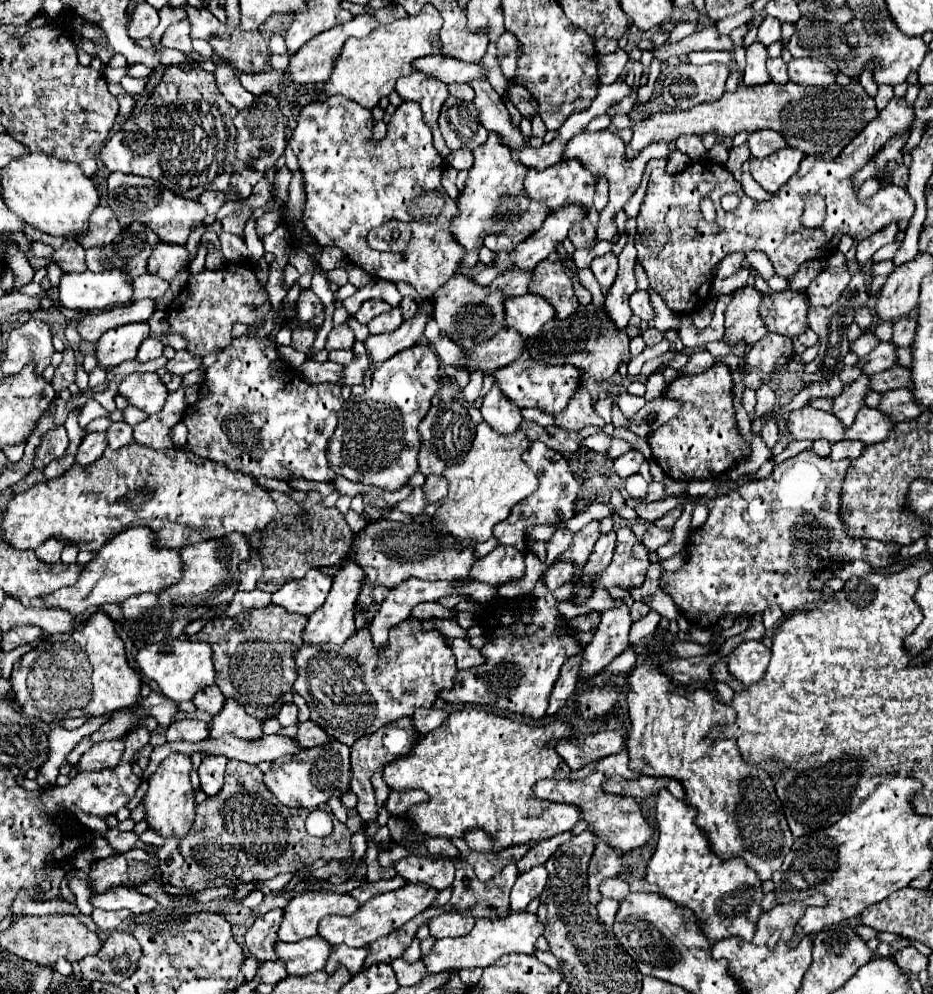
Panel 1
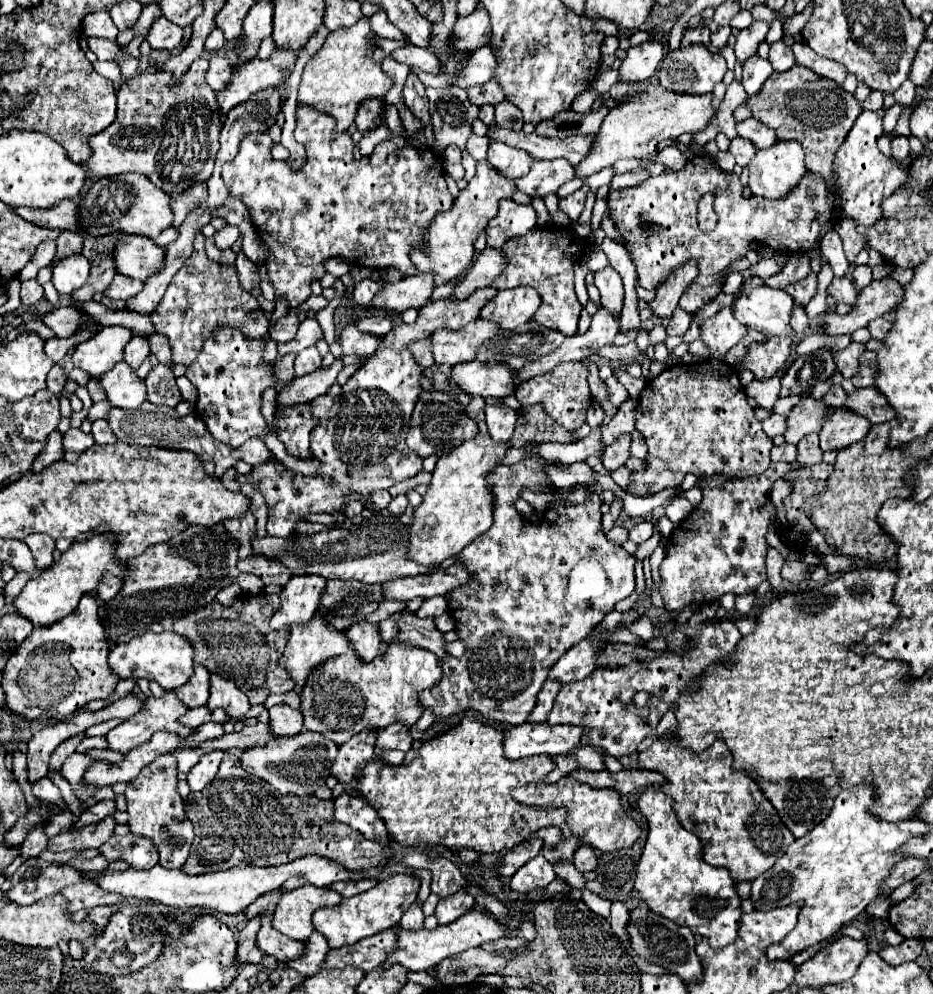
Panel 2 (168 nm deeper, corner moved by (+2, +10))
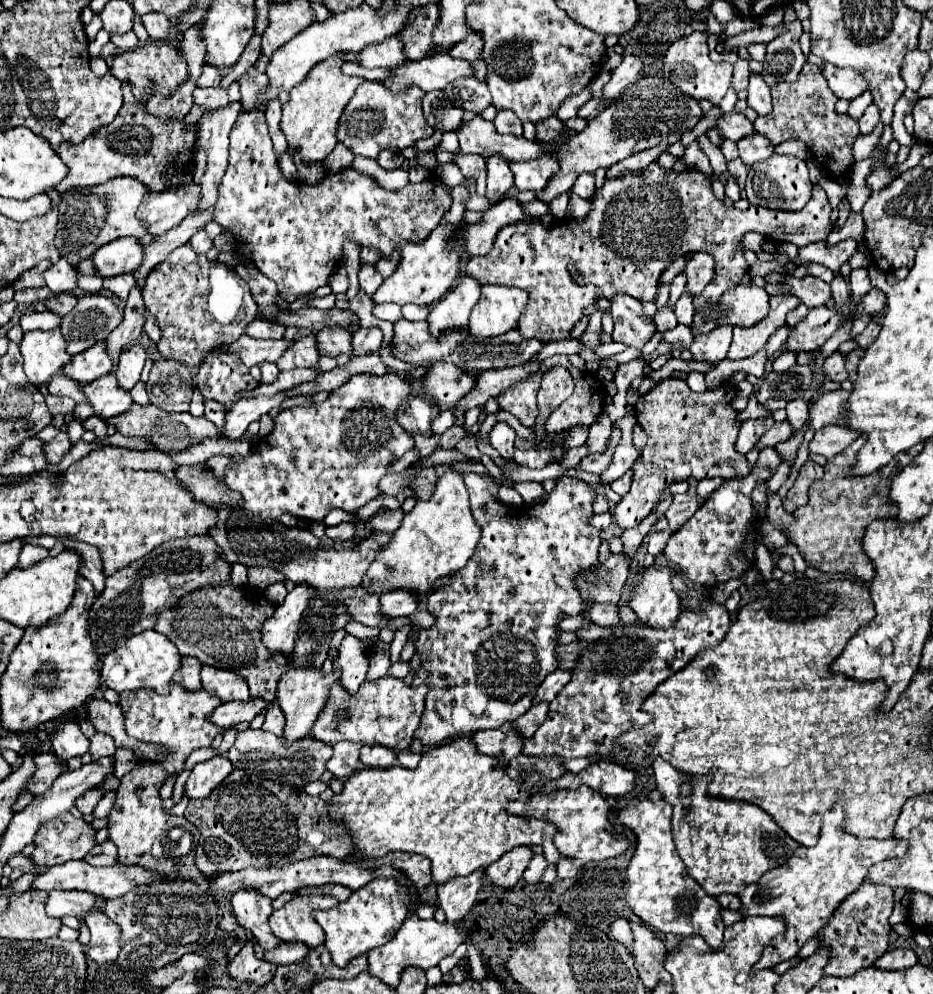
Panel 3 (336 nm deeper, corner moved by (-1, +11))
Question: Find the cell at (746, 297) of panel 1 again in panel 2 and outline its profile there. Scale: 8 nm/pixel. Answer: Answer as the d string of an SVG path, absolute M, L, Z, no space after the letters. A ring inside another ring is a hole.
M723 308L723 310L719 310L717 316L705 320L705 324L701 326L699 338L709 348L709 352L711 352L709 358L721 360L725 356L725 352L731 346L735 346L745 334L747 334L747 328L733 318L731 308Z

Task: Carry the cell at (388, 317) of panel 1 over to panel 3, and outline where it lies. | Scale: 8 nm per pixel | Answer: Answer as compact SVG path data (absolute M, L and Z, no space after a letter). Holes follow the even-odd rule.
M360 327L352 337L354 355L364 355L364 353L370 353L370 351L378 351L380 345L382 345L382 337L384 337L384 333L378 327L368 327L368 329Z

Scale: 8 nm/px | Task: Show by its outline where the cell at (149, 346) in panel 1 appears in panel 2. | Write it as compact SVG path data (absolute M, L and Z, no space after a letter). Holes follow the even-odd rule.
M133 336L129 340L129 344L125 346L125 362L137 370L139 364L149 356L149 344L147 344L147 338L145 336Z

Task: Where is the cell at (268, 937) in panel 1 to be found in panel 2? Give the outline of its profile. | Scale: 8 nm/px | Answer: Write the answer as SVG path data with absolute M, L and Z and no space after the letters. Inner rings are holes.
M257 916L257 918L249 920L247 926L239 932L239 946L237 946L237 954L235 954L239 964L263 964L265 962L265 954L255 944L259 926L261 926L261 922Z

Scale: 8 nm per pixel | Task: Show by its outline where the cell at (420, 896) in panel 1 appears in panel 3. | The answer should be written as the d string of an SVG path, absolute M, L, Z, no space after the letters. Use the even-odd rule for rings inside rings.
M374 879L368 885L354 891L348 901L338 903L328 911L314 911L314 919L326 933L324 945L328 947L332 961L338 967L344 967L352 957L368 953L380 943L390 941L410 913L410 899L410 889L406 885L400 885L396 879Z

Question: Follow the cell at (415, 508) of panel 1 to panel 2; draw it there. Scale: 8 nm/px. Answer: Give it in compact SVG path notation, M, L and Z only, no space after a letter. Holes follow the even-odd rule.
M401 494L401 496L395 496L391 500L391 504L387 506L387 510L389 510L393 516L401 516L401 514L405 512L407 504L409 504L409 502L407 502L407 496L403 496L403 494Z

